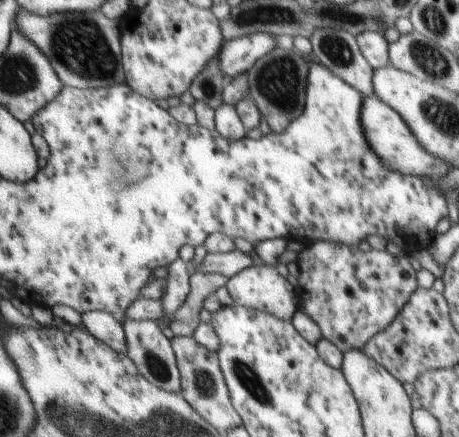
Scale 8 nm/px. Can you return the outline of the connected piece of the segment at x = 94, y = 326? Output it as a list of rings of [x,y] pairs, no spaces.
[[[107,311],[86,312],[84,314],[84,327],[85,330],[89,330],[118,353],[129,355],[126,325],[117,320],[113,313]]]

